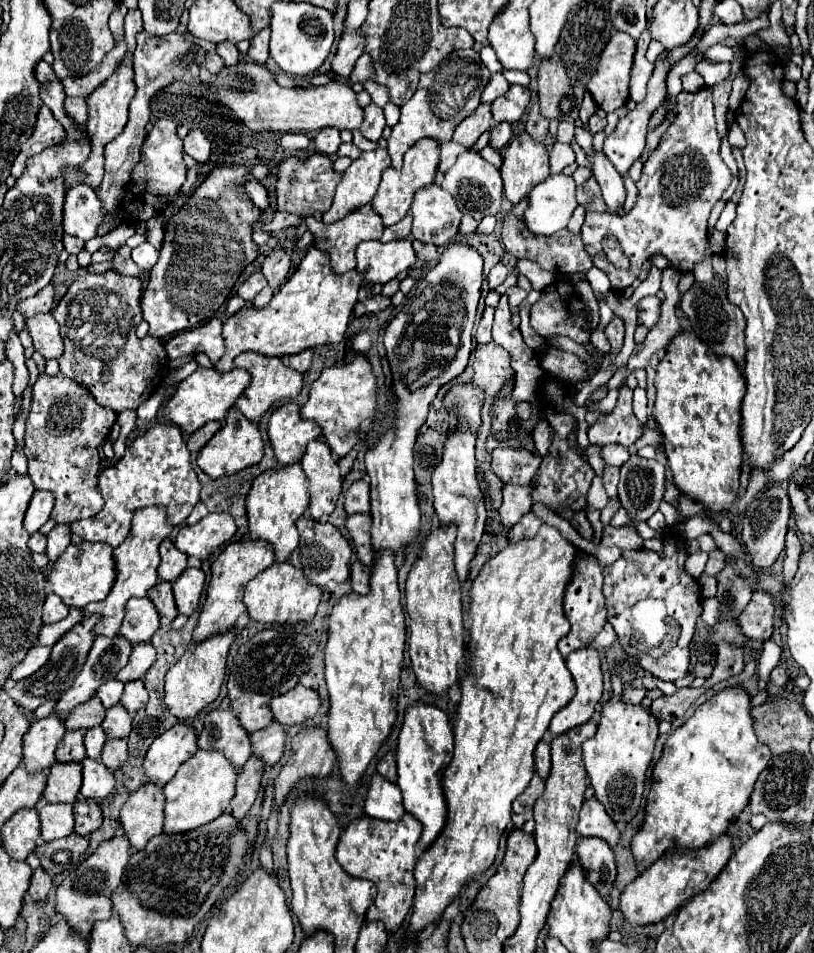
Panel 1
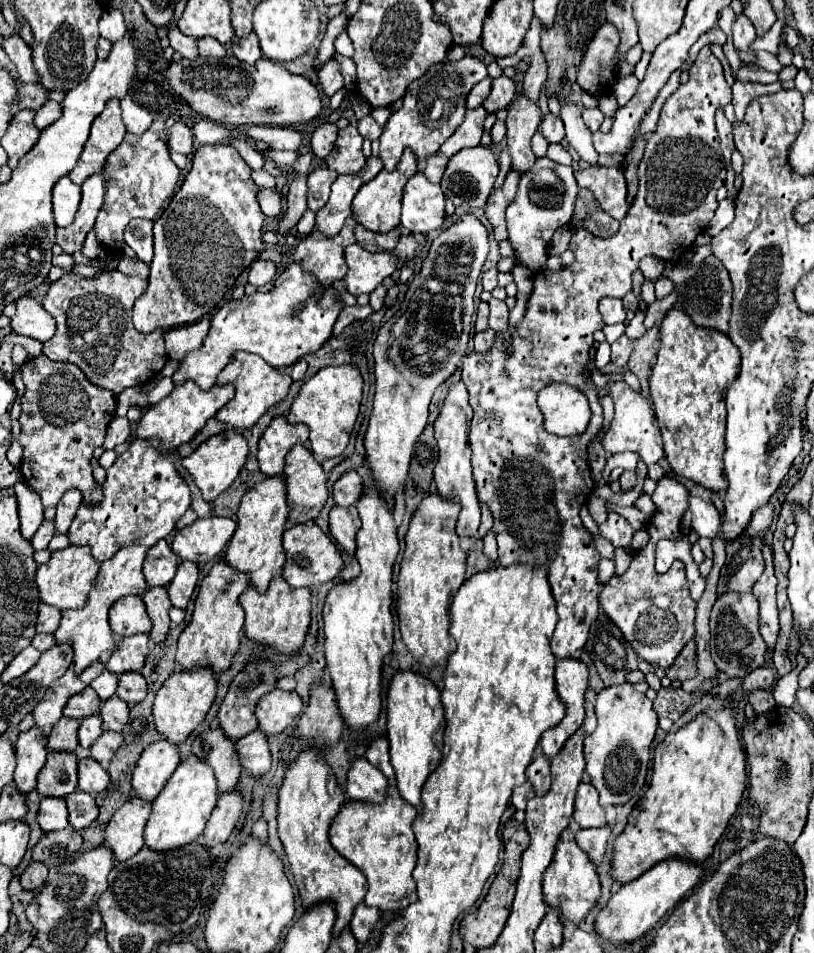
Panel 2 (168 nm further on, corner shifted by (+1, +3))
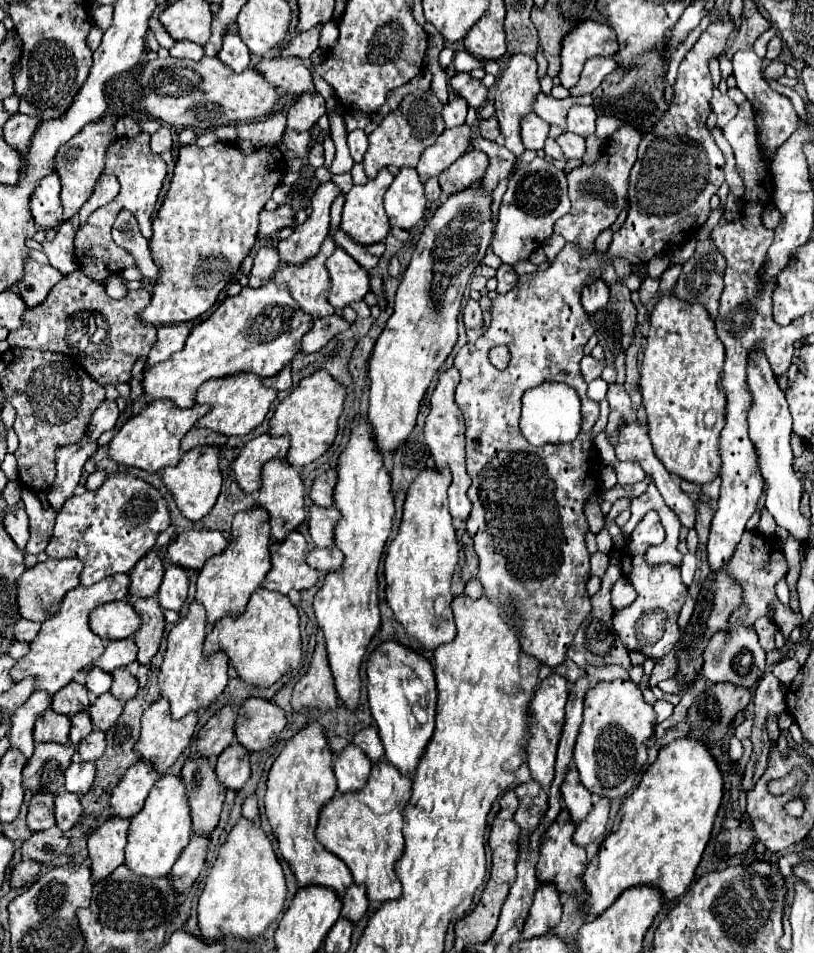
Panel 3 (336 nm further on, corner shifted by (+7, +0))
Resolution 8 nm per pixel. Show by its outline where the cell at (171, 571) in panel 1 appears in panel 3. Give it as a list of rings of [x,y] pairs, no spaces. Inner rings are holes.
[[[150,550],[130,572],[130,580],[132,580],[130,596],[138,596],[138,598],[156,596],[162,584],[162,576],[164,576],[162,560],[154,550]]]

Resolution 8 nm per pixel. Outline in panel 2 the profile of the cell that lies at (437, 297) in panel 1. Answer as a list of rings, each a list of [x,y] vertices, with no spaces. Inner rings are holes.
[[[472,213],[458,217],[450,227],[446,227],[430,245],[430,251],[422,263],[418,275],[408,281],[408,289],[400,311],[380,327],[374,341],[374,409],[370,415],[370,425],[364,435],[366,459],[370,465],[372,483],[388,497],[404,491],[408,477],[408,465],[412,457],[412,447],[418,435],[426,427],[428,405],[440,383],[444,383],[454,371],[460,359],[466,355],[466,343],[470,335],[470,323],[474,315],[474,289],[482,265],[488,257],[488,231],[480,219]]]

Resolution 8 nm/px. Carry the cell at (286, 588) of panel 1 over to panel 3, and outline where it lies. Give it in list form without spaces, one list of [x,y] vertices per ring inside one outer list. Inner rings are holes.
[[[256,588],[246,610],[240,616],[226,616],[214,624],[204,642],[206,654],[224,650],[238,676],[254,686],[272,686],[284,674],[292,672],[302,658],[300,650],[300,616],[288,596]]]

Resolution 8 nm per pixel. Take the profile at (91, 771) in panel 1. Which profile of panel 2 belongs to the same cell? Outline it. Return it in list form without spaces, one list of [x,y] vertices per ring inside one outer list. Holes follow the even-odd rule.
[[[92,757],[78,761],[78,789],[80,791],[96,795],[104,791],[108,783],[110,783],[110,775],[98,761],[94,761]]]

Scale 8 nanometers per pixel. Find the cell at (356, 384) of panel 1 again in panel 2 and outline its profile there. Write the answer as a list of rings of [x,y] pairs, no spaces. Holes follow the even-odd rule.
[[[340,365],[340,367],[320,369],[298,391],[286,415],[286,421],[304,423],[310,429],[310,451],[314,453],[314,457],[328,459],[342,455],[360,411],[362,385],[364,385],[362,375],[354,365]]]

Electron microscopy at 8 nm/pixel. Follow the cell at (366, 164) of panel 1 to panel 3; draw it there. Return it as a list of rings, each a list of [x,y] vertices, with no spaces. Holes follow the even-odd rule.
[[[334,182],[320,184],[312,196],[312,214],[302,226],[296,226],[292,236],[276,242],[276,250],[282,262],[302,264],[304,260],[316,256],[322,242],[330,234],[330,206],[342,194]]]

